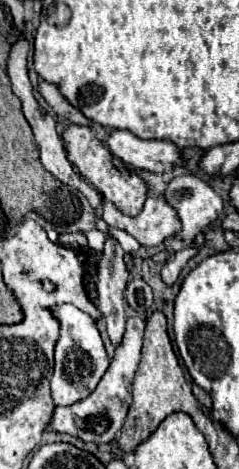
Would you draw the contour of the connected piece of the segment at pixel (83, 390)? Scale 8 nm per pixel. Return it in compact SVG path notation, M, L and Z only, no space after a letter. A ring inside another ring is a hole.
M57 305L53 307L53 315L59 321L59 339L55 345L55 371L51 377L51 397L55 405L73 405L85 399L101 381L103 373L109 367L109 357L103 347L101 335L97 331L95 321L77 309L75 305Z

